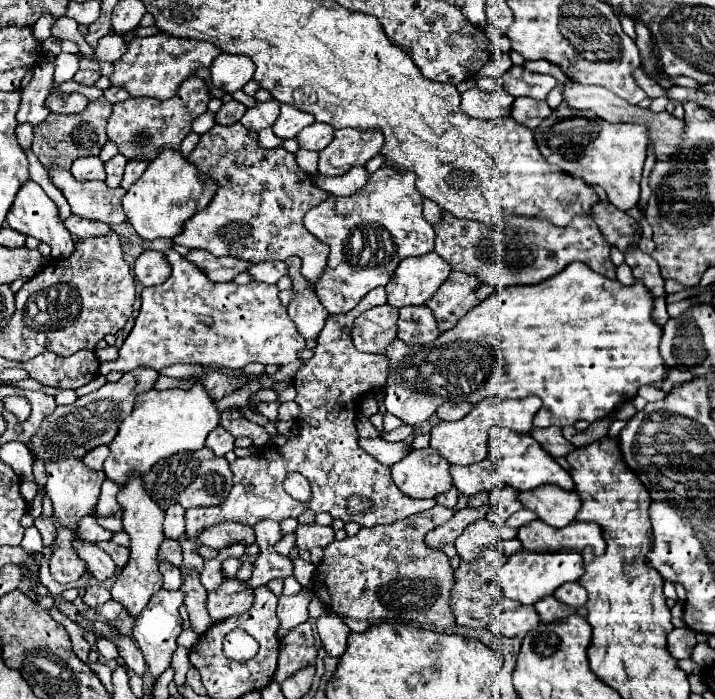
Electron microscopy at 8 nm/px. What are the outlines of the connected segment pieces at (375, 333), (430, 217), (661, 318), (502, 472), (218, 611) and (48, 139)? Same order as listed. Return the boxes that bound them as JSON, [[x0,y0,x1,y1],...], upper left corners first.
[[351,304,397,354],[423,198,442,225],[625,248,669,328],[487,426,573,490],[207,558,253,622],[31,96,113,170]]

